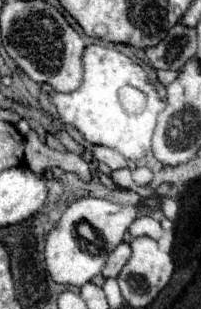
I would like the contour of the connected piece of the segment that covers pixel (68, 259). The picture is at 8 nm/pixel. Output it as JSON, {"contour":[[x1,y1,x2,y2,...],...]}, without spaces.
{"contour":[[85,197,85,199,73,201,65,209,59,223,47,235,45,261,47,261,47,271,51,279,55,279,55,283,75,285,75,287,89,283,95,275,103,271,107,257,123,241,123,235,133,223,135,215,137,215,135,207,131,205,121,207,107,199]]}

